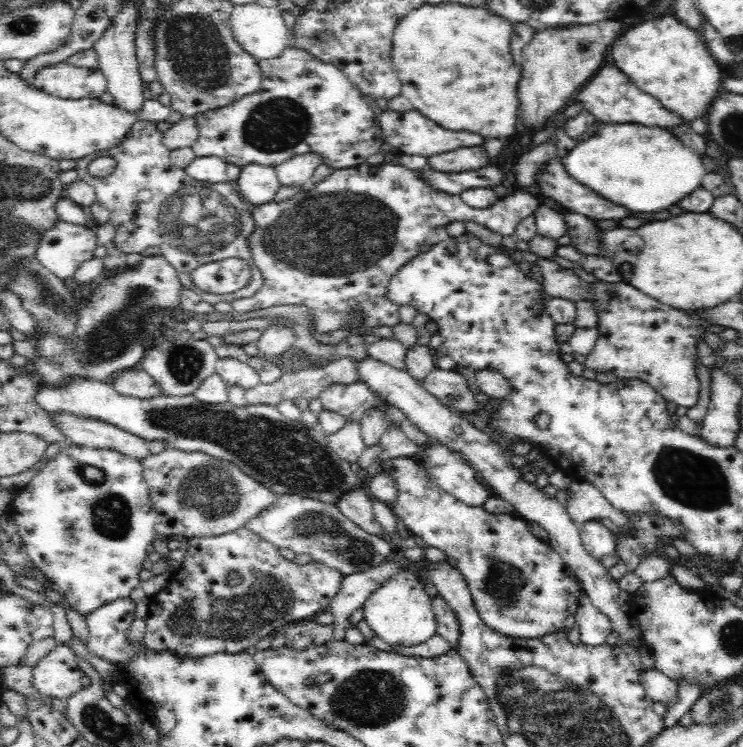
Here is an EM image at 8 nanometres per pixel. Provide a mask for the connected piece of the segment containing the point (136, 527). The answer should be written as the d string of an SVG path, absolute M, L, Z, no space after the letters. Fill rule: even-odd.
M80 445L61 448L60 452L54 458L48 460L45 466L42 466L42 469L26 486L15 490L12 504L6 514L14 518L14 522L17 524L15 538L24 545L24 550L28 553L29 558L32 559L32 563L59 587L59 590L65 595L68 604L80 615L94 612L100 606L111 604L114 600L129 597L132 589L139 586L140 577L138 575L142 570L142 562L146 560L148 555L146 548L150 546L150 543L155 538L154 520L157 512L149 499L149 488L144 482L142 465L135 458L104 448L88 448Z

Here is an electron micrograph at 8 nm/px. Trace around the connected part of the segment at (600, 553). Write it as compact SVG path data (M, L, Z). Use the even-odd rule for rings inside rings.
M588 520L579 531L584 548L592 558L599 559L615 554L616 532L607 522Z

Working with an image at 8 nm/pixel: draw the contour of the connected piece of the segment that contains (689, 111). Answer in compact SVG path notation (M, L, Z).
M660 14L653 20L631 26L624 30L621 36L622 38L617 38L616 42L611 44L612 60L640 90L652 94L662 103L662 107L680 115L683 123L687 125L698 117L706 119L711 102L722 89L720 80L722 80L722 72L725 69L716 62L708 50L708 45L697 31L688 28L686 23L679 21L672 15Z

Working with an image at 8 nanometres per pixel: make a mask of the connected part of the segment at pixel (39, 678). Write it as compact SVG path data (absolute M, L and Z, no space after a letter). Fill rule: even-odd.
M58 644L34 666L32 686L43 697L60 698L60 700L66 701L69 696L82 690L81 678L84 676L85 674L79 669L74 652L69 645Z

